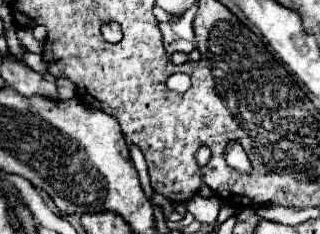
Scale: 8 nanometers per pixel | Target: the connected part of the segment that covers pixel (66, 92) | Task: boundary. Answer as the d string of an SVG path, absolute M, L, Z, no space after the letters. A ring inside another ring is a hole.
M58 78L56 80L56 86L58 86L58 96L66 102L66 100L72 100L76 96L76 86L68 80L68 78Z

